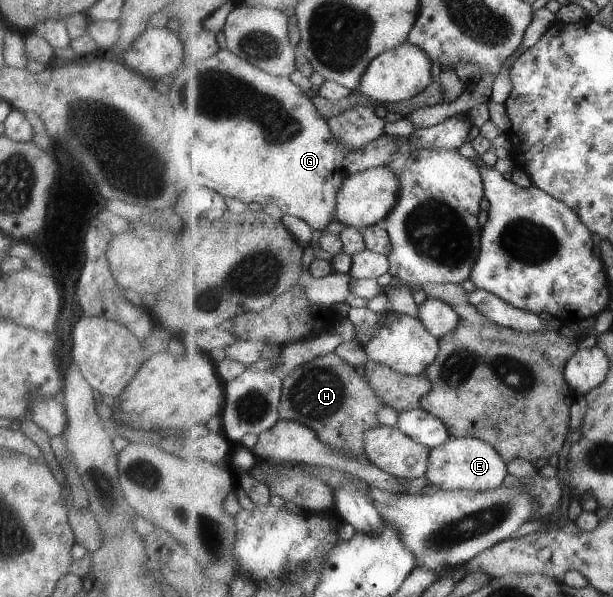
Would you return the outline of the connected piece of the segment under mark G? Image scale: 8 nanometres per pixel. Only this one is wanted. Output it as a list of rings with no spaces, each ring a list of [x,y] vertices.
[[[223,47],[215,56],[208,59],[193,61],[185,59],[180,66],[180,69],[167,80],[165,95],[171,103],[171,109],[173,109],[173,133],[175,137],[169,137],[169,143],[165,147],[171,149],[171,161],[177,163],[174,172],[183,183],[187,183],[186,186],[207,185],[209,189],[221,193],[223,197],[237,197],[245,203],[257,203],[265,208],[266,205],[274,204],[281,209],[284,214],[296,216],[303,222],[306,222],[311,229],[324,231],[325,227],[334,221],[335,209],[337,209],[337,191],[341,189],[341,185],[345,183],[345,179],[353,173],[359,173],[363,169],[371,169],[371,167],[387,167],[387,163],[393,161],[393,155],[399,151],[399,141],[391,135],[381,135],[379,139],[371,141],[369,145],[365,145],[363,149],[359,151],[349,151],[347,145],[343,145],[341,141],[337,141],[331,129],[327,119],[322,115],[319,115],[319,109],[315,107],[313,100],[297,83],[293,83],[289,77],[277,77],[266,73],[259,69],[259,67],[253,66],[251,63],[237,57],[235,53],[225,49]]]

